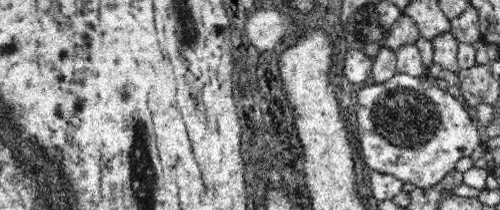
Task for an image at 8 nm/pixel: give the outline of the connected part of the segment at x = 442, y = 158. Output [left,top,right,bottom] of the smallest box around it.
[355,72,482,189]

